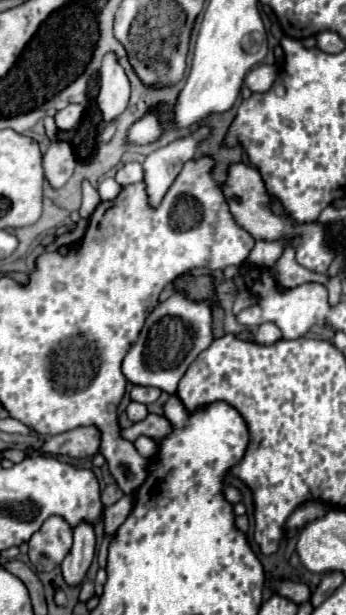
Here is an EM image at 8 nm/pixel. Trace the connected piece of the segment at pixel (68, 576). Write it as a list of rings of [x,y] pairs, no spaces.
[[[79,522],[73,530],[73,546],[61,562],[61,572],[67,586],[79,586],[95,556],[95,532],[89,522]]]

